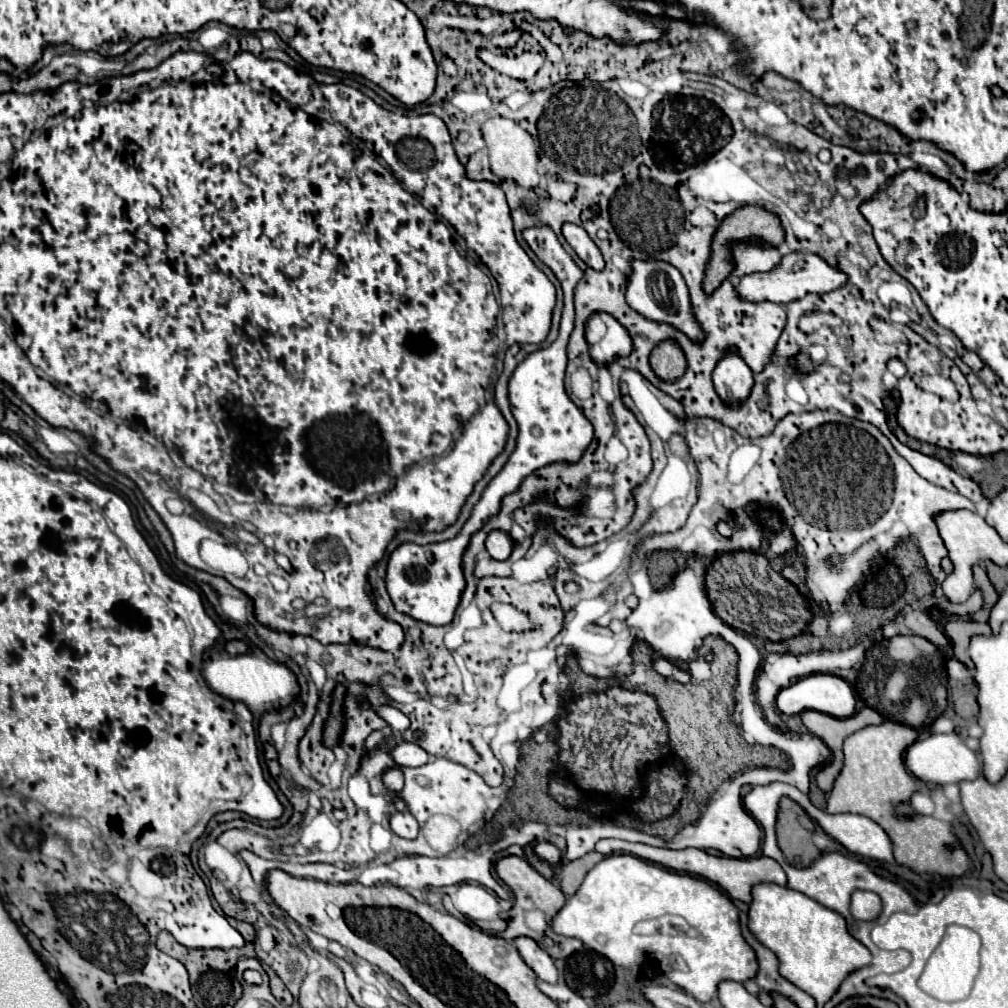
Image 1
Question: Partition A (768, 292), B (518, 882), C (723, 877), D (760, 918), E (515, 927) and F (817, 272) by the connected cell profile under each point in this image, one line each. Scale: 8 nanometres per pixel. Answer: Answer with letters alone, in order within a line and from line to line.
A F
B E
C
D

